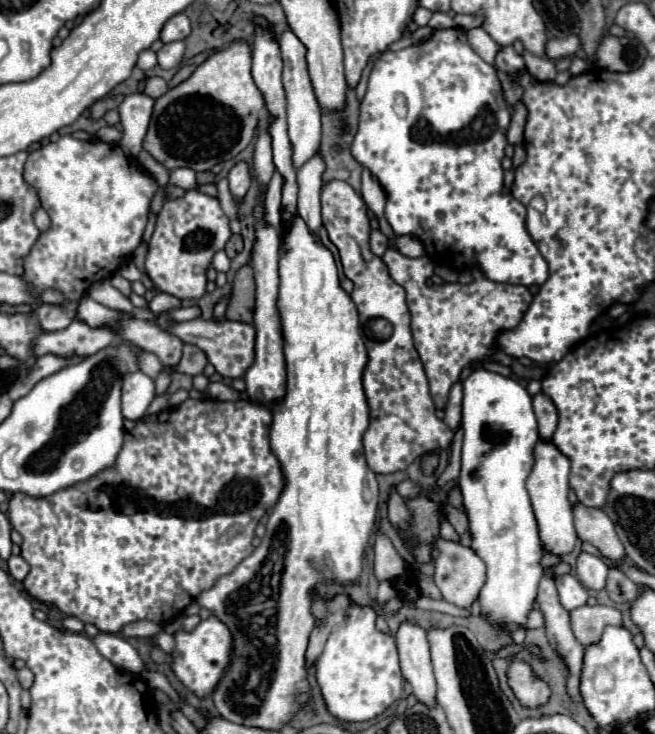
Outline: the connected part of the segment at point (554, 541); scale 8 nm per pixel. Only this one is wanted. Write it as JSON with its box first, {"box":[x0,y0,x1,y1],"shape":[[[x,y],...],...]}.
{"box":[526,441,578,557],"shape":[[[538,441],[536,449],[534,449],[534,459],[536,461],[534,461],[532,473],[528,477],[526,489],[532,499],[534,515],[538,521],[540,541],[542,541],[542,547],[546,553],[564,557],[574,549],[574,545],[578,541],[578,535],[574,529],[572,503],[570,503],[570,487],[568,487],[570,461],[566,457],[562,457],[562,453],[558,453],[558,449],[554,449],[552,443],[544,443],[544,441]]]}

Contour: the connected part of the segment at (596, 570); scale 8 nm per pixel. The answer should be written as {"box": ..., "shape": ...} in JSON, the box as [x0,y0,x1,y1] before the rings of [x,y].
{"box":[576,553,608,589],"shape":[[[580,553],[576,561],[576,577],[586,585],[588,589],[604,589],[606,585],[606,575],[608,575],[608,565],[590,553]]]}

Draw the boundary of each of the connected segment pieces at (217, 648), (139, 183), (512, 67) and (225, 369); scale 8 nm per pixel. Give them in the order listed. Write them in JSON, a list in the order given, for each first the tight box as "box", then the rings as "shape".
[{"box":[172,617,230,697],"shape":[[[208,617],[206,621],[200,621],[194,631],[180,631],[174,637],[176,649],[172,657],[176,659],[172,659],[172,671],[176,667],[176,677],[198,697],[210,695],[218,677],[222,677],[222,669],[226,669],[226,661],[230,661],[230,631],[216,617]]]},{"box":[22,135,158,301],"shape":[[[64,135],[54,143],[42,145],[28,155],[24,179],[38,191],[42,209],[50,215],[50,229],[38,237],[30,255],[24,261],[22,279],[28,281],[36,291],[58,289],[70,301],[86,295],[92,283],[106,279],[114,267],[122,263],[122,251],[134,251],[148,221],[148,209],[154,193],[158,191],[156,181],[140,167],[134,159],[128,159],[118,145],[104,141],[80,141],[72,135]]]},{"box":[496,45,524,75],"shape":[[[512,45],[500,47],[500,51],[496,55],[496,67],[508,75],[514,75],[516,71],[524,69],[524,59],[514,51]]]},{"box":[168,319,254,379],"shape":[[[192,319],[192,321],[184,321],[184,323],[176,323],[168,327],[170,333],[178,335],[184,343],[192,343],[196,347],[200,347],[208,361],[214,365],[214,369],[222,375],[222,377],[230,377],[230,379],[238,379],[244,377],[246,369],[252,365],[254,361],[254,327],[248,323],[240,323],[240,321],[202,321],[202,319]]]}]

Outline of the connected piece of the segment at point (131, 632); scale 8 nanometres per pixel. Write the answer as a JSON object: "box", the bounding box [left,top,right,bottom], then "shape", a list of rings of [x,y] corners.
{"box":[122,621,162,637],"shape":[[[134,621],[122,629],[124,637],[154,637],[162,631],[162,627],[154,621]]]}

